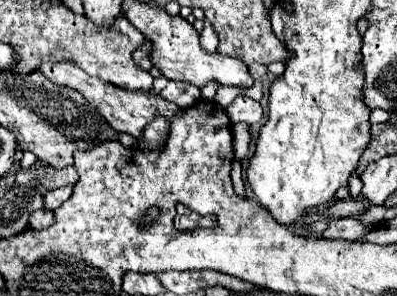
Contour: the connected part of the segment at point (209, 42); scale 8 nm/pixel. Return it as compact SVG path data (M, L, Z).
M209 19L203 21L203 31L201 31L201 45L207 49L207 51L217 51L217 33L213 29L213 25L209 23Z

